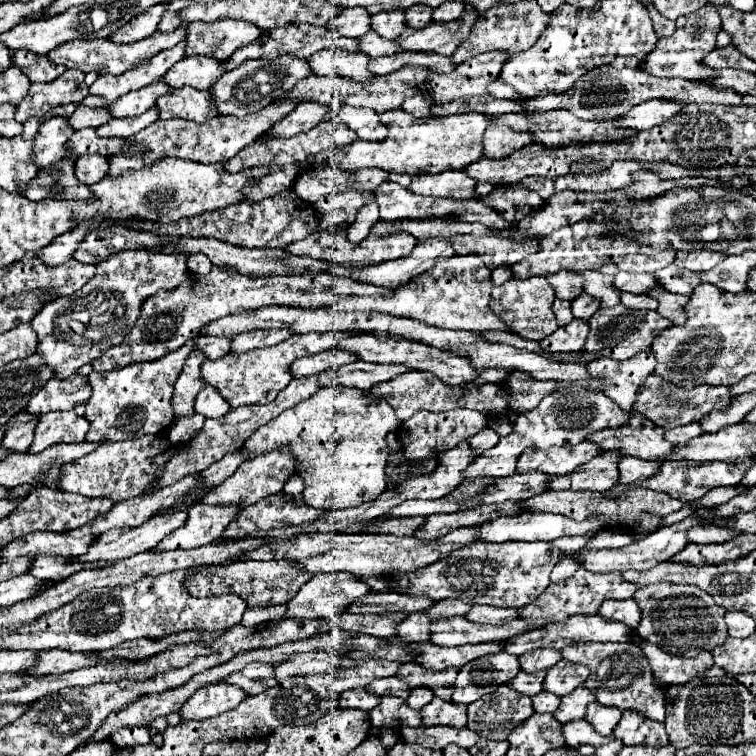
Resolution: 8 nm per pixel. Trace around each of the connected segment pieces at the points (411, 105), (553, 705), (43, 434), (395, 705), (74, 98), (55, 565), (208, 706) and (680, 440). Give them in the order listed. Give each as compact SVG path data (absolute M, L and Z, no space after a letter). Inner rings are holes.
M412 96L404 101L401 108L412 116L430 116L430 106L434 100L430 96Z
M540 692L532 700L534 700L534 710L540 714L542 712L556 712L560 706L560 696L554 696L552 692Z
M46 412L40 416L34 442L28 452L42 452L58 442L82 442L88 432L88 420L68 412Z
M382 696L380 704L370 712L372 726L376 728L404 728L404 726L420 726L422 714L412 710L406 700L398 696Z
M66 70L52 82L32 84L24 100L16 106L16 120L26 122L30 116L46 114L48 108L66 104L66 102L82 102L88 96L88 86L84 82L82 70Z
M38 556L34 558L32 570L30 574L40 578L40 580L64 580L70 574L84 570L84 568L102 568L104 564L80 564L80 562L72 562L72 558L66 556Z
M210 684L206 688L198 688L182 704L178 714L182 720L204 720L236 708L244 698L246 694L240 688L228 684Z
M690 422L690 424L684 424L684 426L678 426L678 428L672 428L666 432L666 438L674 444L684 444L696 436L702 434L702 424L698 422Z

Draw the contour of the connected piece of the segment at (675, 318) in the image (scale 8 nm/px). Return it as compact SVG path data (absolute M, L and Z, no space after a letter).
M654 288L654 292L648 292L650 296L654 296L654 300L658 300L658 312L664 316L664 318L670 318L674 324L684 324L688 320L688 314L684 310L684 304L690 300L688 296L682 296L682 294L672 294L672 292L666 292L664 288Z

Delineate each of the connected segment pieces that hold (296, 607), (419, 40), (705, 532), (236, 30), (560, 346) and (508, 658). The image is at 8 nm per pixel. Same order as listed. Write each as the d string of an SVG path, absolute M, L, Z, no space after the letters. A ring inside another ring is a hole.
M322 572L314 574L294 596L294 600L288 602L288 612L286 618L334 618L346 612L346 608L360 596L368 592L368 584L360 582L352 574L334 574L334 572ZM352 584L352 586L350 586Z
M466 8L464 16L458 20L430 22L416 30L406 26L402 36L398 36L398 44L402 44L402 50L432 50L442 56L450 56L470 36L478 16L480 12L476 8Z
M708 524L708 526L698 526L690 530L690 542L696 544L718 544L718 542L726 542L730 540L730 536L738 536L740 532L734 530L732 526L716 526L716 524Z
M242 20L222 22L194 22L188 26L186 56L204 54L216 60L228 60L242 44L254 42L262 36L262 30Z
M574 318L570 324L560 326L554 334L546 336L540 344L542 348L550 352L572 352L572 350L582 350L590 334L588 320Z
M498 652L476 658L460 668L454 684L452 702L472 704L480 696L494 692L500 684L510 682L518 672L520 672L518 656Z

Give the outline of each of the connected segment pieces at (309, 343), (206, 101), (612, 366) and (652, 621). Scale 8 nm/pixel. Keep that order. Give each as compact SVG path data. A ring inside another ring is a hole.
M308 332L308 334L296 334L288 340L284 340L282 344L270 346L270 348L258 348L252 352L230 352L224 358L218 360L206 360L206 364L202 364L202 378L218 388L218 392L230 402L230 406L242 406L242 404L266 404L272 402L278 392L290 382L290 364L298 358L322 352L322 350L330 350L332 346L336 346L338 342L352 338L352 336L360 336L362 332Z
M182 86L158 100L156 108L160 110L160 118L184 118L196 124L204 124L206 120L218 116L216 104L212 100L210 90L194 90L190 86Z
M650 350L638 352L636 356L628 360L614 360L614 358L598 358L588 362L592 376L604 376L608 378L608 384L602 386L590 386L594 390L602 390L610 400L614 400L624 410L632 410L632 404L636 400L636 390L640 388L642 380L654 372L656 358Z
M662 582L640 588L634 594L634 600L642 610L642 622L638 626L640 636L644 636L652 644L658 644L658 648L662 648L664 652L692 658L698 656L698 652L714 650L728 638L724 624L726 610L718 606L714 598L700 588Z

